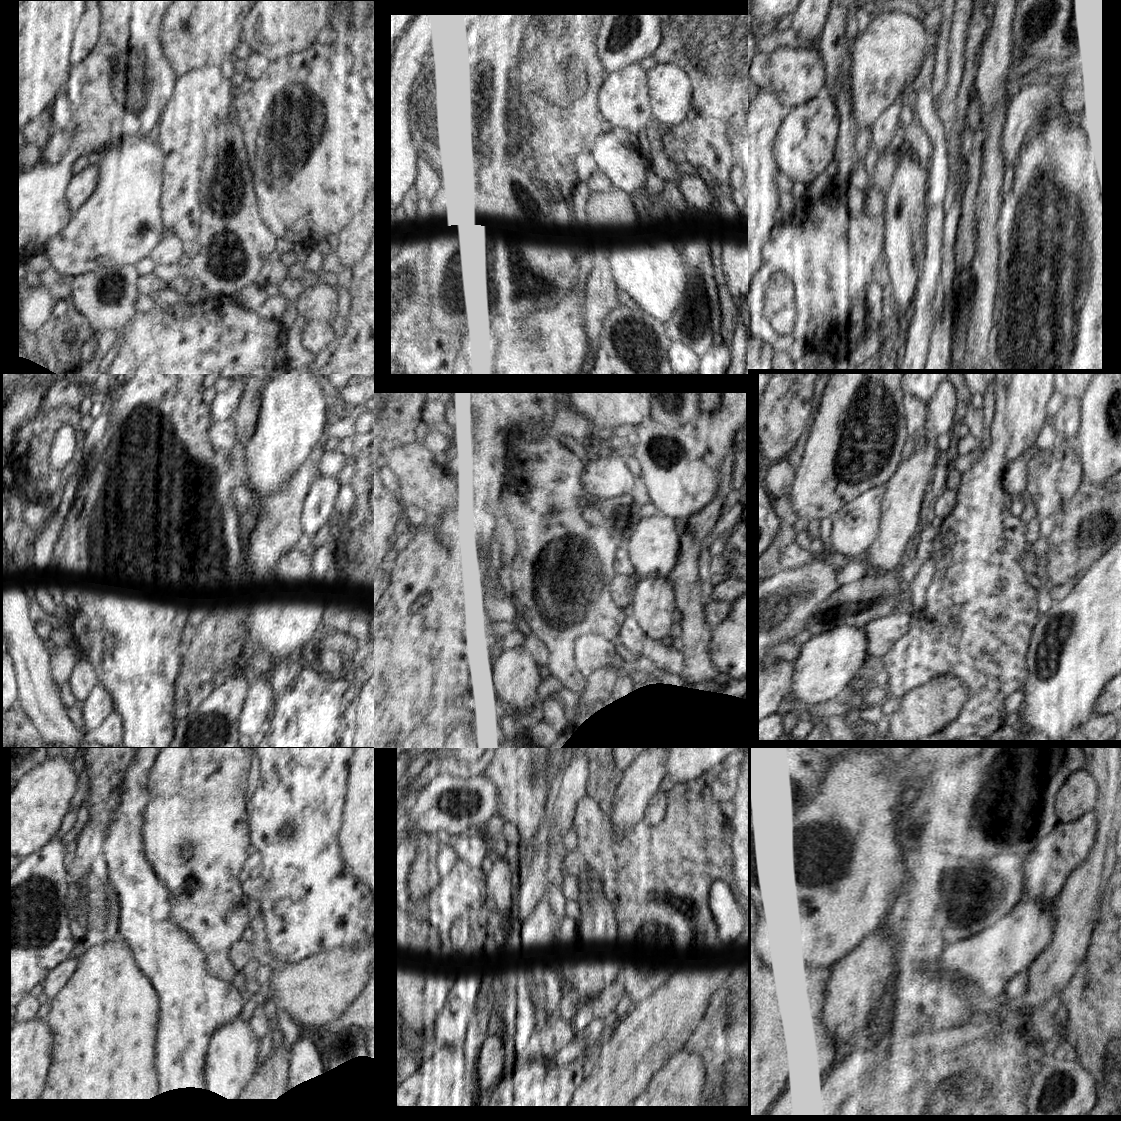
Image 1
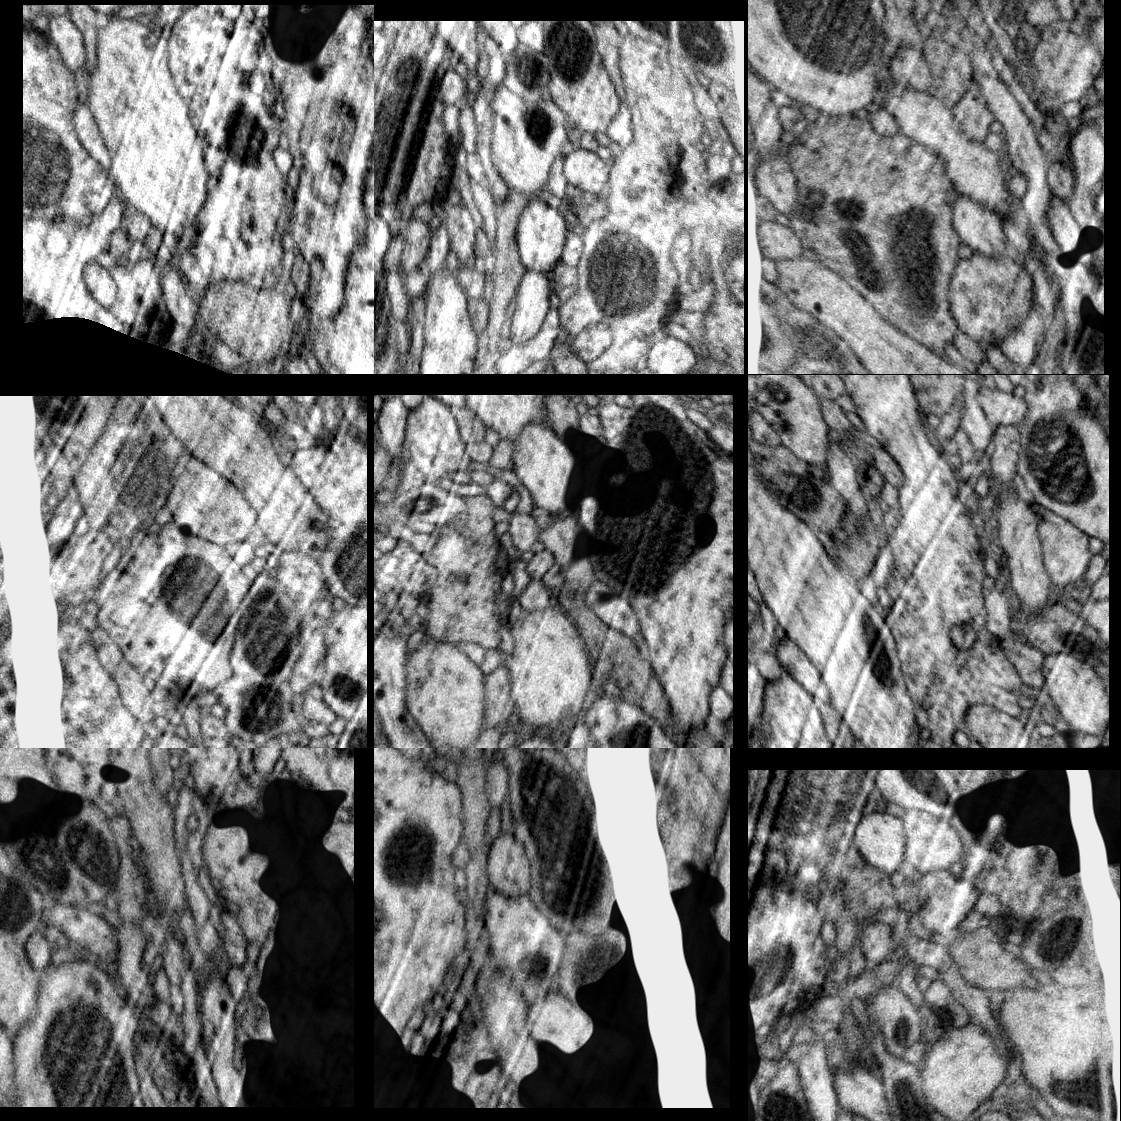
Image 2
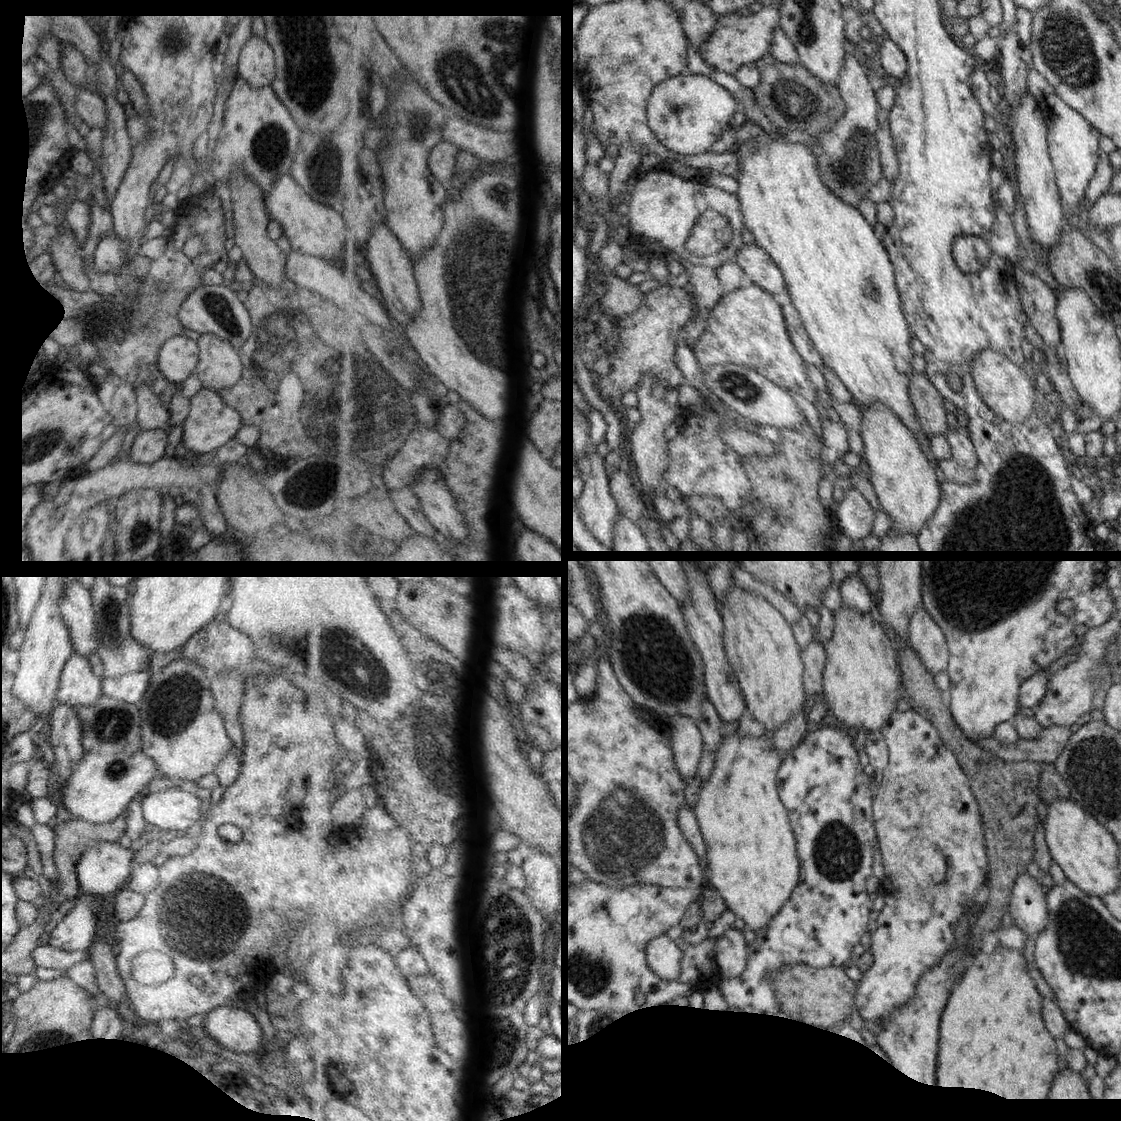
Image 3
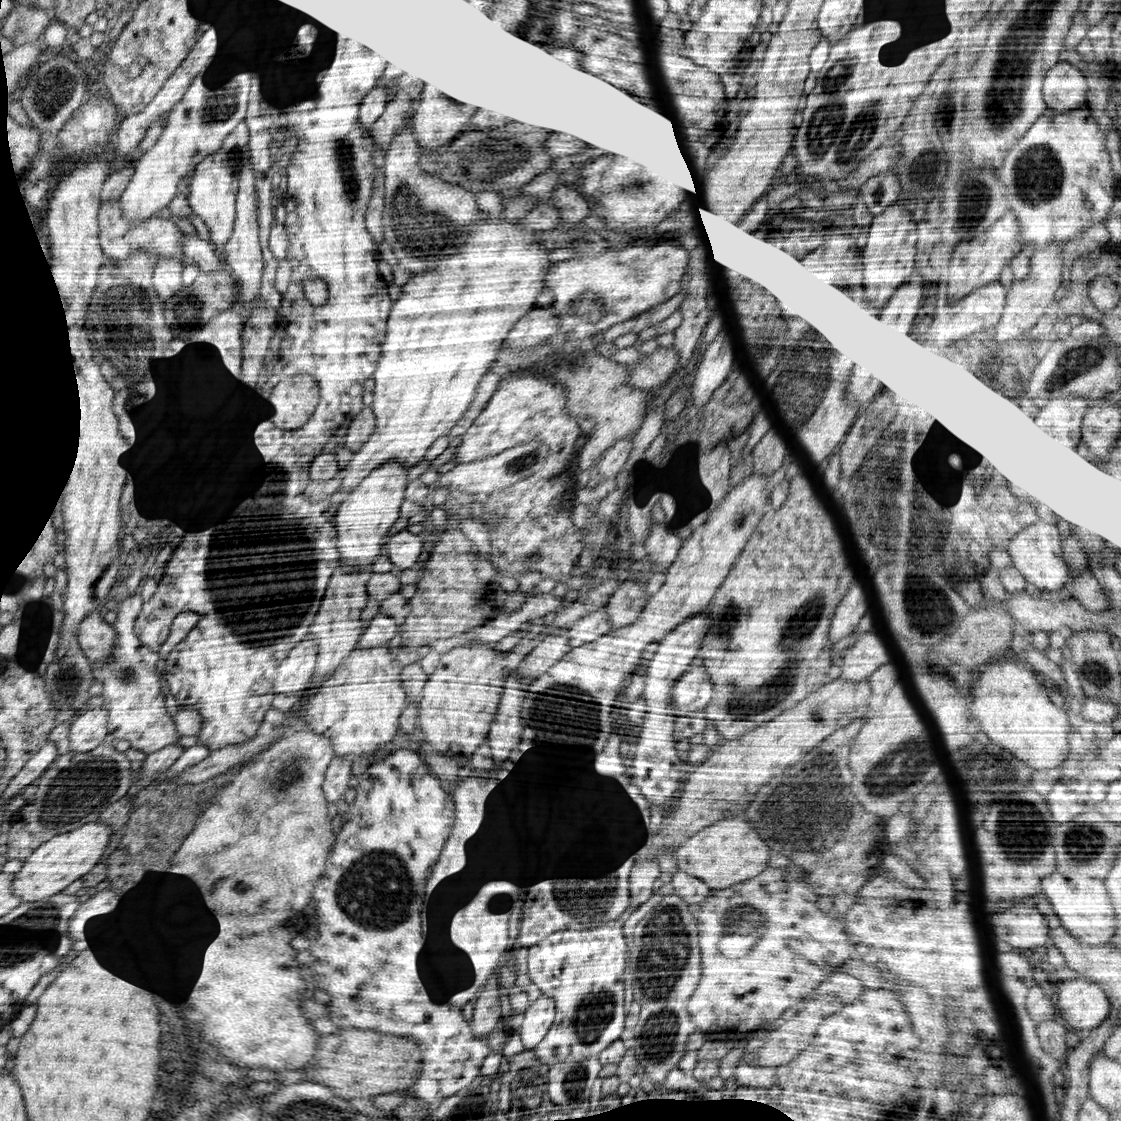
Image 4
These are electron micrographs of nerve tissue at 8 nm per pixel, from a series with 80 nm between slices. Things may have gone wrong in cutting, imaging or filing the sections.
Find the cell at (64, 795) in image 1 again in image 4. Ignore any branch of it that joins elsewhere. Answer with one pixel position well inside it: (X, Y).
(62, 861)

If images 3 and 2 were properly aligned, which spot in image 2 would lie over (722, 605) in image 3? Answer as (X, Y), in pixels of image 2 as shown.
(410, 670)

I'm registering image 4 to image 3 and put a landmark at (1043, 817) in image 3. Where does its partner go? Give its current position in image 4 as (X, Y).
(117, 833)

